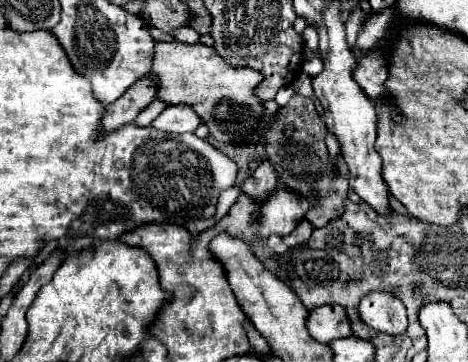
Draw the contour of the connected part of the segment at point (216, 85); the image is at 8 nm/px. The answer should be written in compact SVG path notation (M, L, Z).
M157 42L151 74L161 82L159 98L167 104L191 104L217 144L247 146L257 132L261 134L257 146L263 144L263 128L267 128L263 126L267 124L263 118L265 104L259 100L259 96L255 96L255 88L263 82L261 72L225 64L215 48L205 44L189 46L183 42Z

